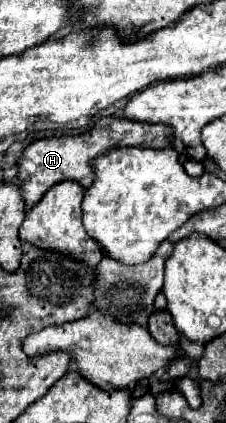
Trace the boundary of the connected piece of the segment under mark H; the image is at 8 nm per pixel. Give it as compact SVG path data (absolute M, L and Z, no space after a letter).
M99 118L95 126L77 136L51 136L51 138L41 138L31 142L21 158L17 160L17 180L19 188L25 200L25 210L29 210L33 204L39 202L39 198L55 184L71 180L83 186L83 182L89 178L91 180L91 168L89 162L113 148L119 146L139 146L139 148L171 148L167 140L167 126L161 124L147 124L147 122L135 122L135 120L123 120L123 118Z

